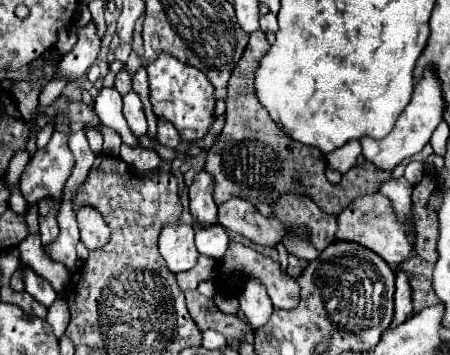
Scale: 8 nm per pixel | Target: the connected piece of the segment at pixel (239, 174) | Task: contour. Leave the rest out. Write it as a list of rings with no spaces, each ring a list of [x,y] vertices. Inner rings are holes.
[[[253,31],[243,57],[239,59],[239,65],[233,69],[233,75],[229,79],[225,127],[205,157],[205,169],[215,179],[215,191],[213,191],[215,203],[221,205],[231,197],[243,197],[253,205],[271,203],[277,201],[285,191],[299,187],[299,193],[309,193],[311,199],[321,207],[321,211],[329,215],[339,215],[343,211],[343,203],[347,209],[355,199],[377,193],[383,181],[389,179],[387,173],[379,173],[375,165],[365,161],[365,165],[353,167],[345,175],[345,187],[341,183],[339,185],[329,183],[325,177],[325,159],[319,153],[319,149],[291,141],[291,137],[287,137],[283,129],[279,129],[279,125],[271,121],[263,105],[255,101],[255,89],[253,89],[255,65],[259,65],[259,59],[263,57],[263,53],[267,53],[267,49],[269,41],[265,33]]]

